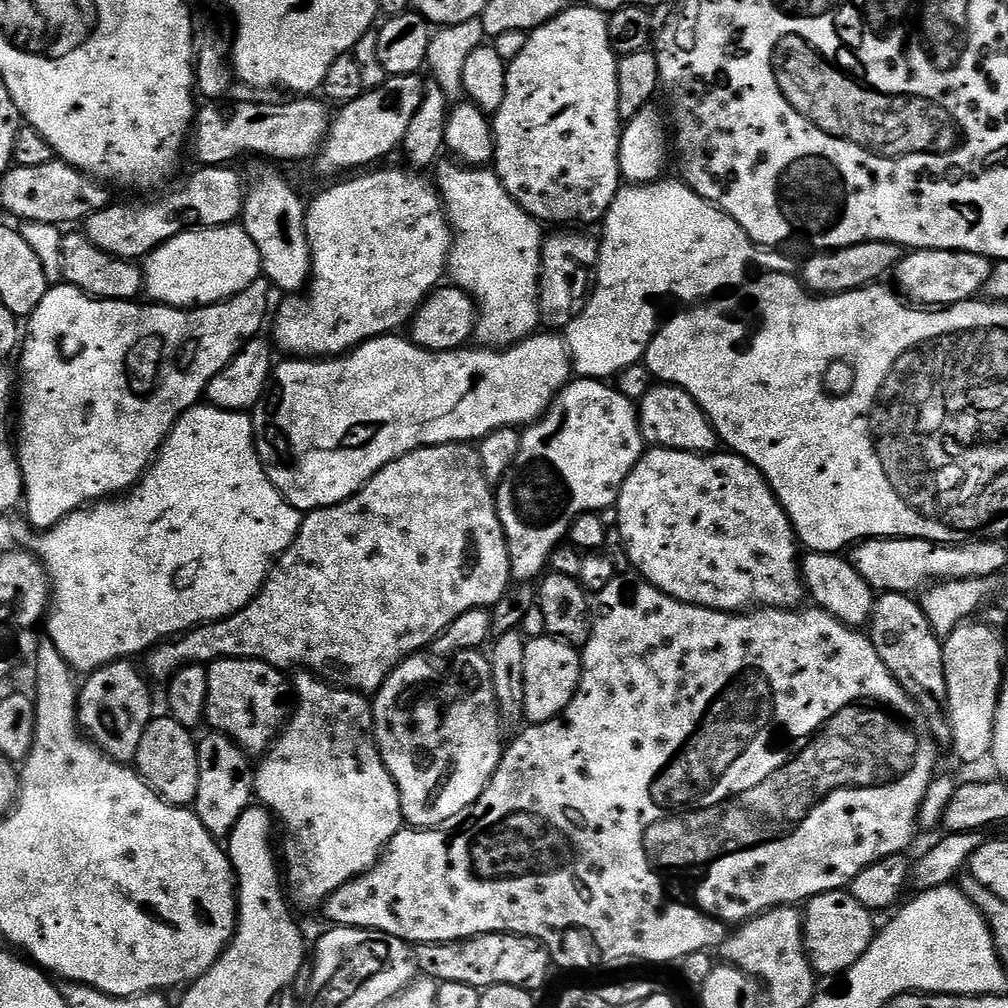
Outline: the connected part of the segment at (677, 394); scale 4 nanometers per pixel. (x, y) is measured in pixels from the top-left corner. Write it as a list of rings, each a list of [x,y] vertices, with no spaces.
[[[657,383],[638,401],[640,432],[649,445],[658,448],[673,448],[679,452],[702,452],[712,454],[717,451],[718,437],[714,426],[706,418],[702,406],[686,394],[686,390],[675,388],[673,384]]]

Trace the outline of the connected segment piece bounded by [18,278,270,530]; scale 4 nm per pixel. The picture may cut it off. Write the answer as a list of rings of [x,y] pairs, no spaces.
[[[261,278],[255,280],[246,290],[242,290],[236,296],[228,300],[222,300],[218,304],[205,304],[199,308],[169,308],[167,304],[155,302],[137,302],[136,300],[95,300],[93,296],[87,296],[82,290],[78,290],[73,284],[63,282],[49,287],[42,302],[32,311],[26,320],[26,335],[22,340],[20,356],[20,368],[18,367],[18,455],[20,457],[20,469],[24,479],[23,503],[28,504],[27,523],[36,530],[52,528],[64,518],[81,508],[87,508],[99,501],[119,497],[136,487],[140,477],[148,470],[148,465],[156,459],[156,454],[164,444],[164,439],[170,434],[170,430],[178,422],[178,418],[184,412],[197,407],[202,397],[207,393],[208,384],[229,362],[232,361],[244,349],[248,340],[257,339],[264,328],[264,319],[269,319],[268,292],[270,285],[267,280]]]

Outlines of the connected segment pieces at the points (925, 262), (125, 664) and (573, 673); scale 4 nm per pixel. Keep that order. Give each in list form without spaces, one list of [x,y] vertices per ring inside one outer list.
[[[917,248],[901,255],[894,269],[895,287],[905,301],[935,310],[979,297],[987,289],[993,267],[993,261],[982,254]]]
[[[126,659],[102,666],[85,679],[88,681],[78,692],[78,719],[84,735],[110,758],[126,765],[135,761],[142,734],[146,734],[146,726],[154,718],[149,681],[132,664],[131,659]]]
[[[547,634],[528,640],[526,646],[526,702],[524,719],[529,725],[545,724],[570,706],[580,685],[582,656],[573,645]]]

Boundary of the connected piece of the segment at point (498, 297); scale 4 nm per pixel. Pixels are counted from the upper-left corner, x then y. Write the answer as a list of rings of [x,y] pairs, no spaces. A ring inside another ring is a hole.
[[[441,163],[434,175],[453,234],[446,276],[476,302],[475,339],[489,348],[507,348],[533,335],[542,324],[538,301],[540,251],[545,233],[540,232],[541,221],[526,214],[526,210],[510,198],[506,186],[502,186],[491,167],[453,163]]]

